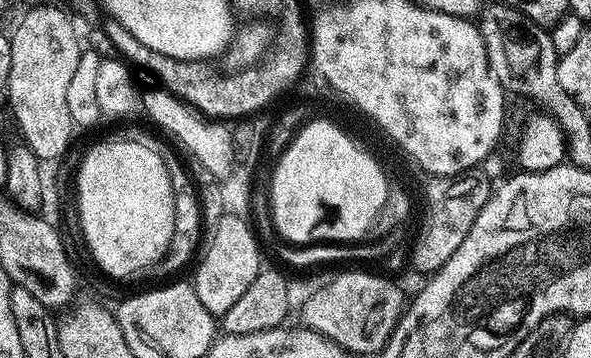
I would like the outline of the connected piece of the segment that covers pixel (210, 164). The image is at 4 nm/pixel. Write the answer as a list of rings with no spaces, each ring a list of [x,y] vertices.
[[[159,86],[153,88],[153,90],[149,91],[146,89],[142,93],[142,111],[144,112],[144,115],[146,117],[149,116],[150,120],[155,125],[175,136],[182,144],[180,144],[180,147],[182,149],[184,149],[183,147],[187,148],[187,154],[190,157],[199,160],[209,172],[213,172],[216,178],[221,178],[229,174],[234,166],[234,148],[232,146],[231,130],[220,121],[204,117],[197,109],[191,107],[184,100],[178,99],[172,92],[168,92]]]

